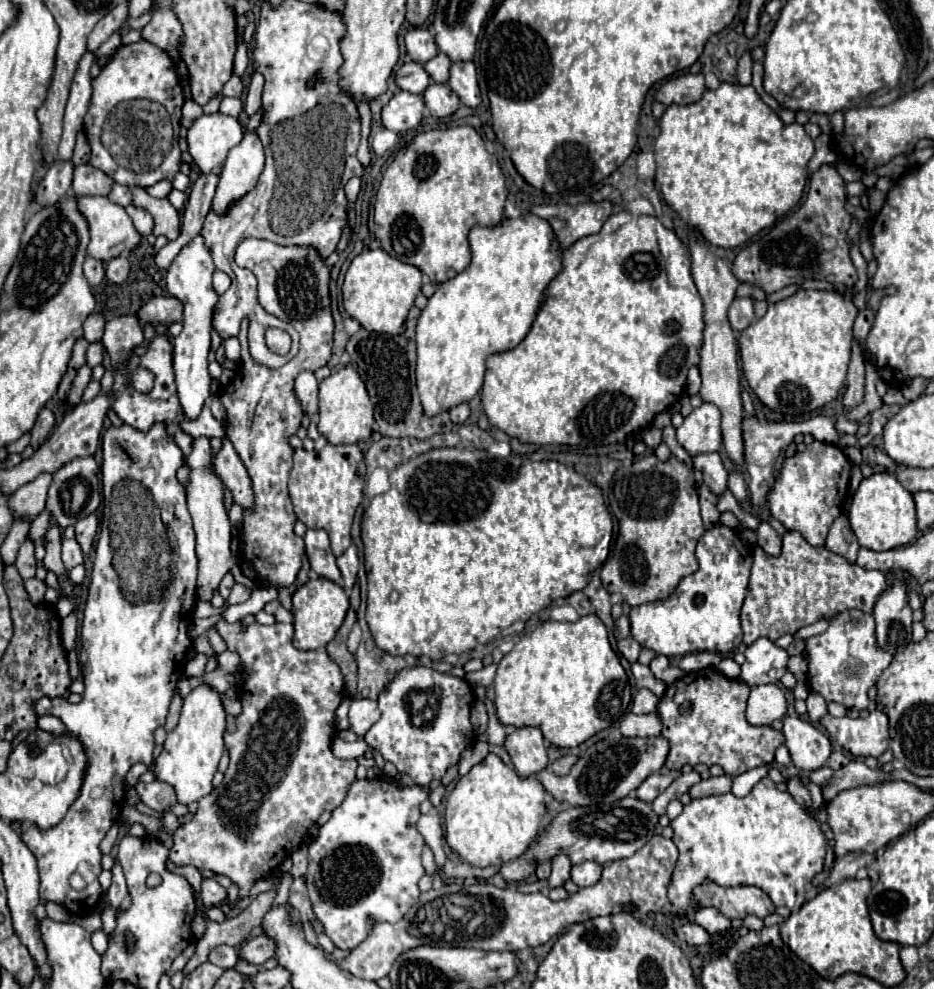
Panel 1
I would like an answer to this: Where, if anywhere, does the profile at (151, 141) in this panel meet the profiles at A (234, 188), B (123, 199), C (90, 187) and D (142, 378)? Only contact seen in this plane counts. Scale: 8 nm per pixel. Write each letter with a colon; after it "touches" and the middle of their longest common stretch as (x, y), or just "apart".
A: apart
B: touches (123, 184)
C: touches (102, 171)
D: apart

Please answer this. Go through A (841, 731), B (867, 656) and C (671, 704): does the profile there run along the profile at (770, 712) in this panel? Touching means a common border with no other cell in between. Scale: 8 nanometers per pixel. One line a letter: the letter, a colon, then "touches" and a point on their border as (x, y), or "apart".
A: apart
B: apart
C: touches (745, 713)

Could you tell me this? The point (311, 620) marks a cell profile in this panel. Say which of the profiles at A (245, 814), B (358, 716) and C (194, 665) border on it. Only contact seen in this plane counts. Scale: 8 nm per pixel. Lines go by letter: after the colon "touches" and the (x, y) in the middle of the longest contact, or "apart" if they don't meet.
A: touches (298, 647)
B: apart
C: apart

